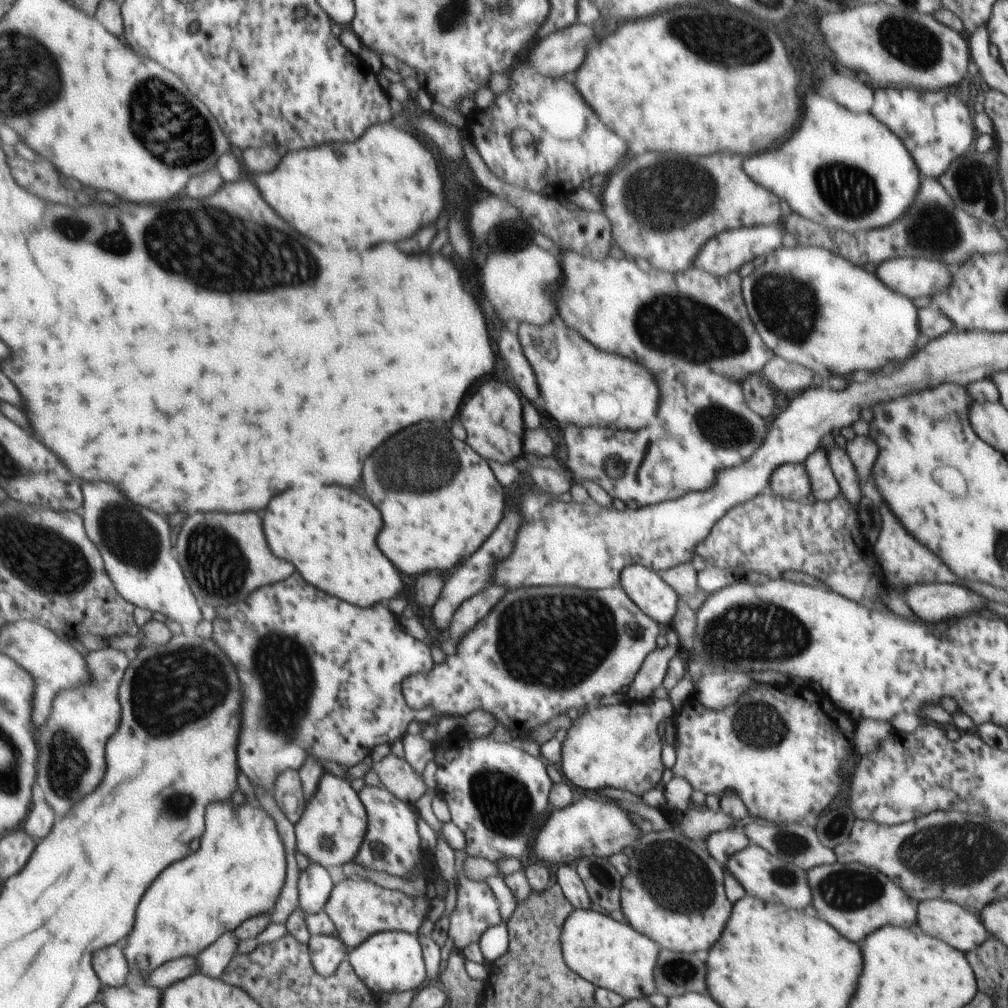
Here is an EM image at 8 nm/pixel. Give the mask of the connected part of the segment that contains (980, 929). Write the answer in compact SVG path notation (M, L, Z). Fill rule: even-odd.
M937 898L922 900L917 906L917 924L925 934L947 943L962 953L974 951L989 933L979 916L958 904Z

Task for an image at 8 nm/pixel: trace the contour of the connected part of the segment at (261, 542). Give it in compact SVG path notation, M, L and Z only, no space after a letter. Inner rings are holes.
M207 512L199 516L189 516L181 528L181 540L175 546L178 559L181 562L187 580L194 590L195 596L200 604L233 604L247 600L253 591L259 586L266 587L267 584L279 582L289 578L295 572L295 566L287 560L281 560L273 556L265 532L263 532L263 520L255 512L243 512L243 514L223 514L223 512Z

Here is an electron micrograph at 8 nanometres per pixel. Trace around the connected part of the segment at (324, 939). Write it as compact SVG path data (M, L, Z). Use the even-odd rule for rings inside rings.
M312 935L309 946L314 967L320 975L326 977L334 975L342 962L349 958L346 942L337 935Z

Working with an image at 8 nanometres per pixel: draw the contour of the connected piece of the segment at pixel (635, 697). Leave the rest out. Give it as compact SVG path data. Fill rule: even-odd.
M671 626L667 627L665 637L666 644L663 648L657 648L645 655L639 670L629 683L626 701L645 701L652 698L651 692L655 688L661 686L669 661L680 648L678 636Z

